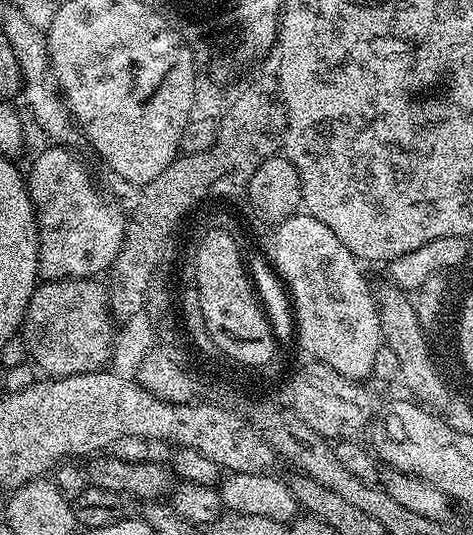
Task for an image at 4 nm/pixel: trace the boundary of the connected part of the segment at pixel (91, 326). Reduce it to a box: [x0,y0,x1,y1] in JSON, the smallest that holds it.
[19,277,114,378]

